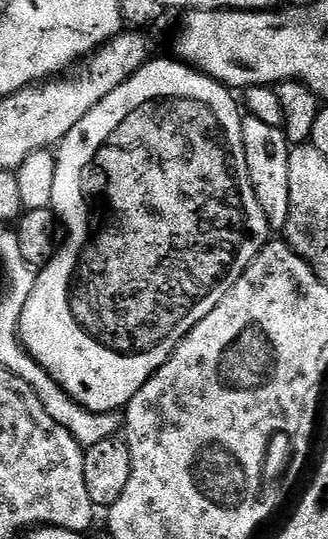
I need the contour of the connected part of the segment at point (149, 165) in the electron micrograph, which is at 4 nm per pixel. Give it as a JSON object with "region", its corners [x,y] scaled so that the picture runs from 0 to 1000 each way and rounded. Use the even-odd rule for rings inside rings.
{"region":[[[479,108],[451,111],[399,145],[320,178],[180,265],[168,295],[174,334],[162,334],[155,382],[186,414],[186,455],[152,490],[116,503],[107,532],[88,542],[88,557],[76,557],[76,579],[64,579],[58,596],[70,644],[210,735],[223,735],[223,742],[235,742],[235,750],[284,764],[372,763],[393,751],[424,722],[497,681],[503,668],[527,660],[558,625],[674,564],[698,534],[735,519],[765,484],[820,447],[808,393],[796,393],[771,341],[759,341],[759,304],[747,304],[747,267],[735,260],[741,219],[732,191],[726,197],[704,176],[713,173],[555,111]]]}

